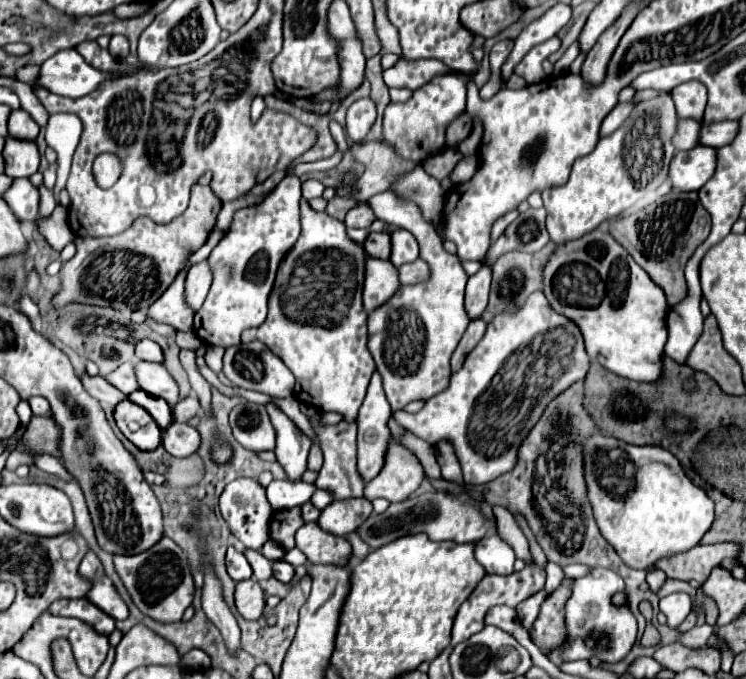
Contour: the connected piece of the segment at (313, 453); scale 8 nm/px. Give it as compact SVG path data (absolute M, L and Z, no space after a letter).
M317 443L311 445L309 451L309 457L307 461L307 469L311 471L319 471L323 465L323 455L321 455L321 449Z

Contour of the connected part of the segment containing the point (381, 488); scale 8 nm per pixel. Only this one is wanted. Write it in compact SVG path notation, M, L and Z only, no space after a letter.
M391 437L385 453L385 465L379 475L371 479L369 489L365 489L365 497L369 501L377 497L385 497L391 503L403 501L421 485L423 479L425 469L419 457L401 441Z

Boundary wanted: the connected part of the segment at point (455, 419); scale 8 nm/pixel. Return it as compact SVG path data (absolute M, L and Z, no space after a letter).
M535 291L519 313L511 313L511 317L495 317L495 321L487 325L483 339L473 349L473 353L469 353L463 367L451 375L449 387L445 391L431 397L419 413L407 413L399 409L393 411L393 419L431 445L441 439L451 439L455 453L459 455L463 481L469 485L485 485L515 467L517 449L541 417L547 401L559 395L567 385L583 379L589 371L589 365L591 359L585 351L579 327L569 317L557 313L545 299L545 293Z

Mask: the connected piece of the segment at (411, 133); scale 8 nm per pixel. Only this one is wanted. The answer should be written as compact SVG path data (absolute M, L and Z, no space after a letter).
M459 71L439 75L431 79L427 85L419 87L407 103L387 105L383 114L383 141L395 151L395 155L421 165L427 157L447 149L445 131L451 121L455 121L459 115L465 113L467 85L469 85L467 81L473 81L473 75Z

